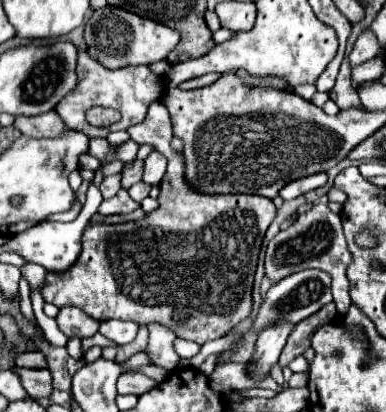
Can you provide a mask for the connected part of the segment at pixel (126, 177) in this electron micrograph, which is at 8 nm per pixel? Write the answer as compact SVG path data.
M135 160L129 168L123 170L123 188L131 188L143 178L143 160Z

